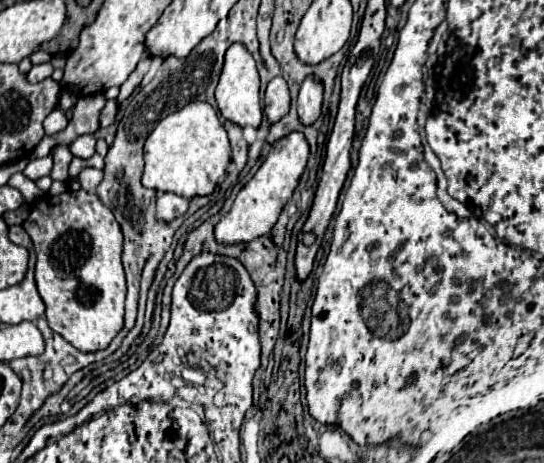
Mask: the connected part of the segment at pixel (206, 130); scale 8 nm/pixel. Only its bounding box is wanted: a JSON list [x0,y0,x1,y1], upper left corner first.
[143,101,231,197]

